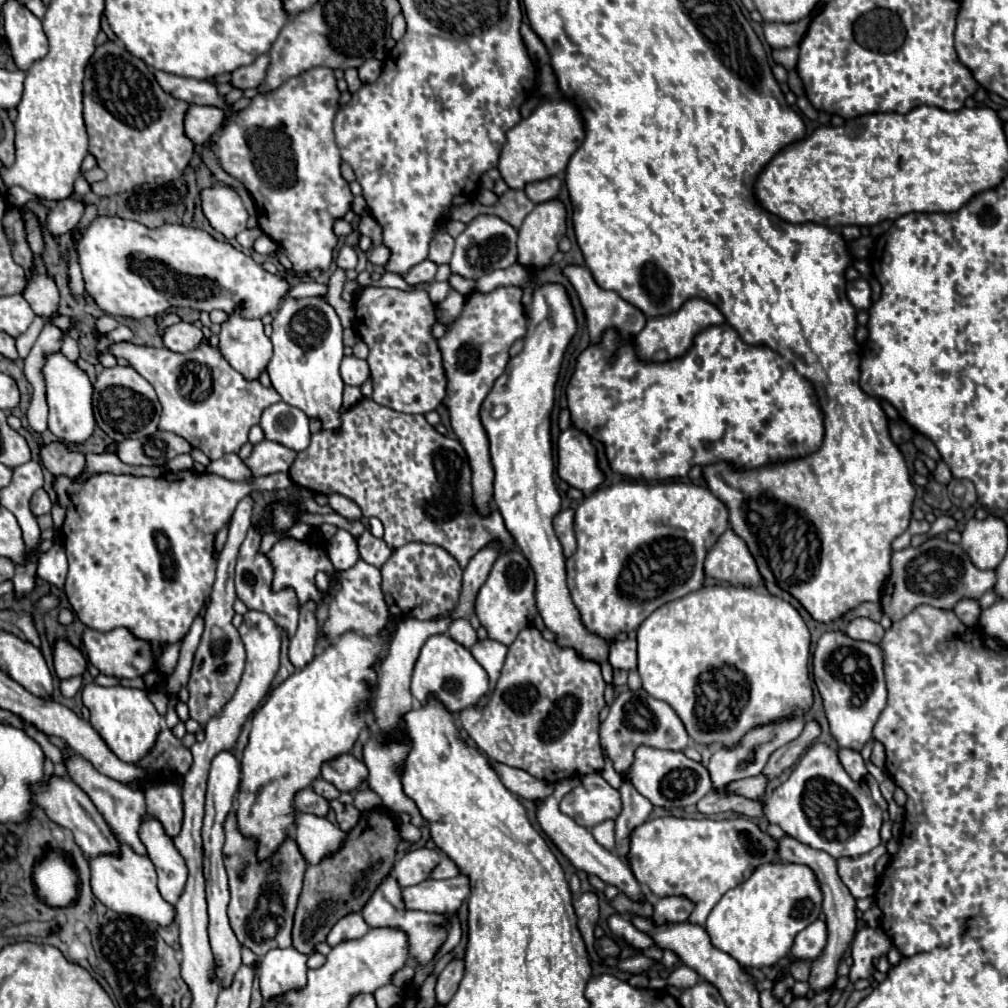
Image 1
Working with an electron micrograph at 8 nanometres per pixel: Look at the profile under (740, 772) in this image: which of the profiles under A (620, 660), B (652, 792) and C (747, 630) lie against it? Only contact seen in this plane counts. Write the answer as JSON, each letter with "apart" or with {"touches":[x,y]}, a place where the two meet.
{"A":"apart","B":{"touches":[709,777]},"C":{"touches":[752,727]}}

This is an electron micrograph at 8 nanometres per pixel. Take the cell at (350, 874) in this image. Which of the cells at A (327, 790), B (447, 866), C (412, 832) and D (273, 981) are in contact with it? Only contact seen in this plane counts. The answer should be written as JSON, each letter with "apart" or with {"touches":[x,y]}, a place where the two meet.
{"A":"apart","B":"apart","C":{"touches":[398,832]},"D":{"touches":[298,951]}}

